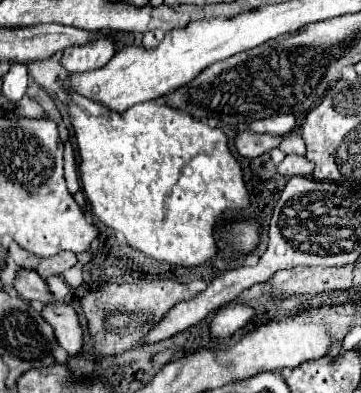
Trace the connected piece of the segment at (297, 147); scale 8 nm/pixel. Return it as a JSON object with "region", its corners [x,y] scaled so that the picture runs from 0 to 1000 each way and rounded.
{"region":[[[820,331],[789,349],[789,364],[773,369],[773,379],[792,394],[823,392],[842,397],[848,392],[848,369],[834,349],[820,346]]]}

